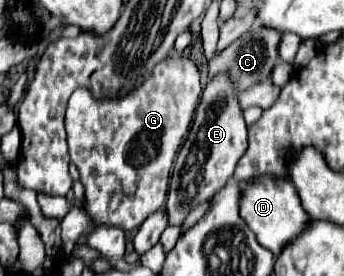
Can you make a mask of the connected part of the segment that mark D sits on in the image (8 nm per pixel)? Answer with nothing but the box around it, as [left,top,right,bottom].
[240,175,308,257]

